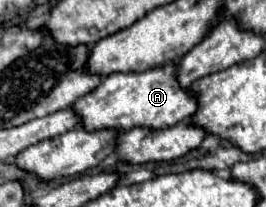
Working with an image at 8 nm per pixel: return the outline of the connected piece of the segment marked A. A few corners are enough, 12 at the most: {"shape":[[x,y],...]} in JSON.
{"shape":[[173,63],[113,73],[71,109],[85,131],[167,129],[197,101]]}

